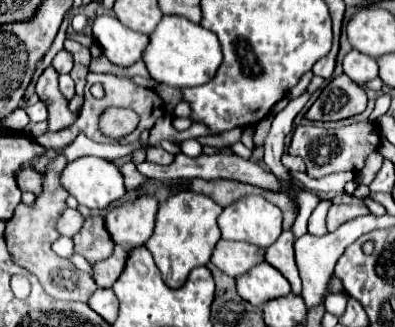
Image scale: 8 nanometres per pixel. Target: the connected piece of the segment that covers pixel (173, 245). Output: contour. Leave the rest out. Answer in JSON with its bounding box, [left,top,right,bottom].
[149,189,221,289]

